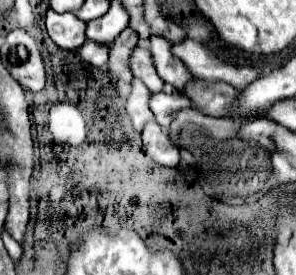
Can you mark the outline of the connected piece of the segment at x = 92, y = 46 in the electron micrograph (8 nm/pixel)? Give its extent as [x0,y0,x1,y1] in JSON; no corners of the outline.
[77,41,109,67]

